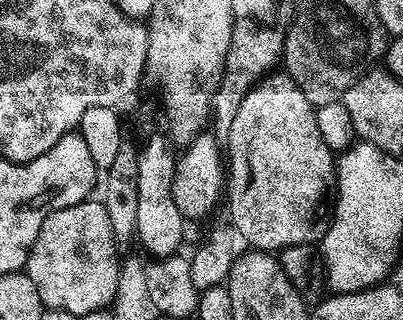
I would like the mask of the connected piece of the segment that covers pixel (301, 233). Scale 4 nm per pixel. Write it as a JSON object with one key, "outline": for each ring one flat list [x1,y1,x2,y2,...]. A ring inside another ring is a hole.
{"outline":[[276,72,271,75,271,78,272,82,261,81,250,92,246,92,246,100,242,100,242,105,238,107,238,112,234,115,234,120,228,129,226,135,226,141,228,141,228,152,226,148,226,198,228,194,228,214,232,217,229,218,230,225,238,228,238,232,242,232,242,236,246,236,249,247,265,252,279,252,294,244,319,243,320,239,324,237,324,233,328,231,330,195,333,193,336,181,337,159,334,157,334,151,328,147,326,140,322,140,322,135,318,132,316,111,310,104,310,100,306,100,306,96,302,96,300,89,292,83,287,74]]}

